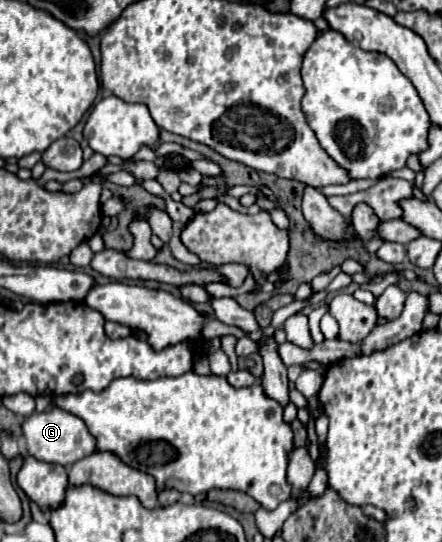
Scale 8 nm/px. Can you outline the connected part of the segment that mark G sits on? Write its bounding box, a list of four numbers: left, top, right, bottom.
[22,410,96,464]

